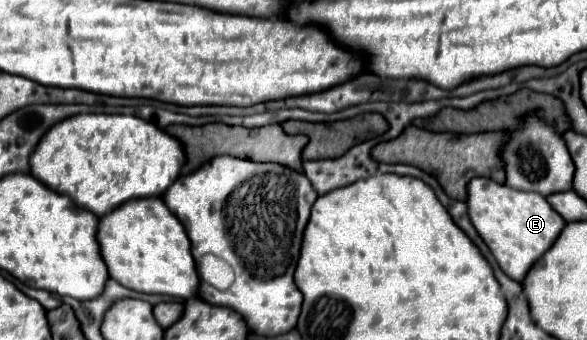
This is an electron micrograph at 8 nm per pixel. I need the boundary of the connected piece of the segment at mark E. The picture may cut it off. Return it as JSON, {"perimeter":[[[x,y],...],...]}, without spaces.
{"perimeter":[[[474,178],[468,184],[468,212],[478,234],[484,238],[506,276],[516,282],[526,278],[532,264],[542,258],[560,236],[566,220],[550,208],[548,200],[538,192],[524,192],[496,184],[490,178]]]}

